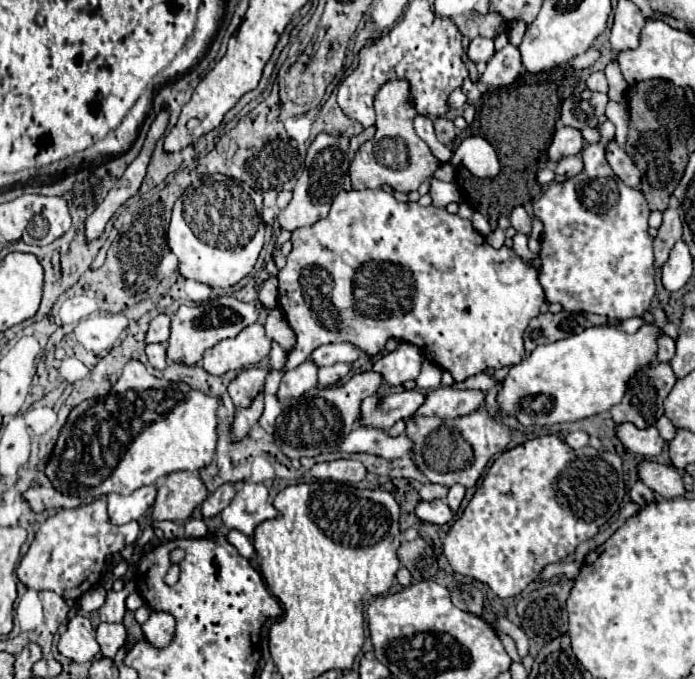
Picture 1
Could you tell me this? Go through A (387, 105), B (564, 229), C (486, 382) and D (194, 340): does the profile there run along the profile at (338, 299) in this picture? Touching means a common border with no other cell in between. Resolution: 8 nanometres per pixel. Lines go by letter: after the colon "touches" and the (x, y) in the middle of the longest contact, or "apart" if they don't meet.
A: touches (367, 188)
B: touches (541, 285)
C: touches (470, 376)
D: apart

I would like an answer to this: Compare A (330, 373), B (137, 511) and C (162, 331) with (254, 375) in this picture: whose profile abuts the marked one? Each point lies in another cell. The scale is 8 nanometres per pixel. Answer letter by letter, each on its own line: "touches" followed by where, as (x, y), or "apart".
A: apart
B: apart
C: apart

